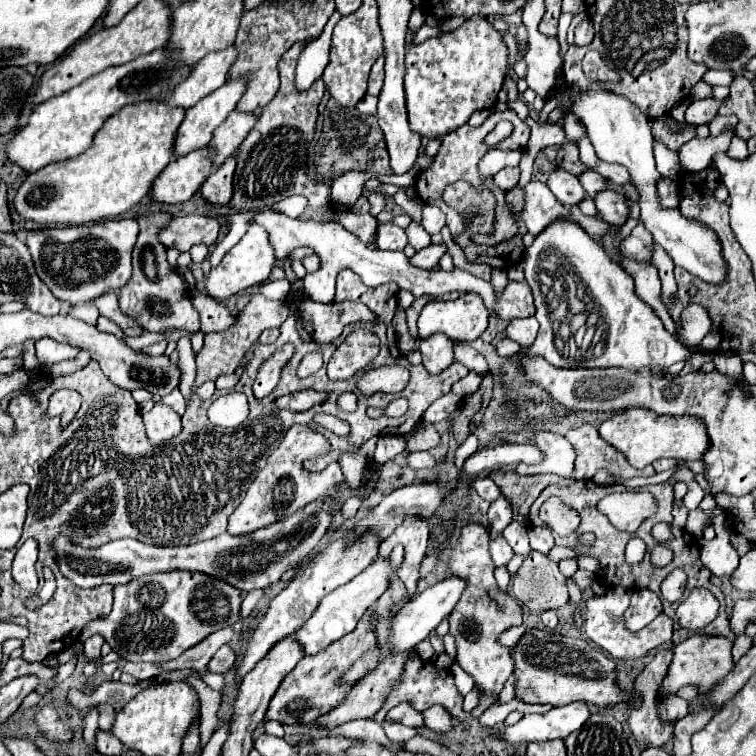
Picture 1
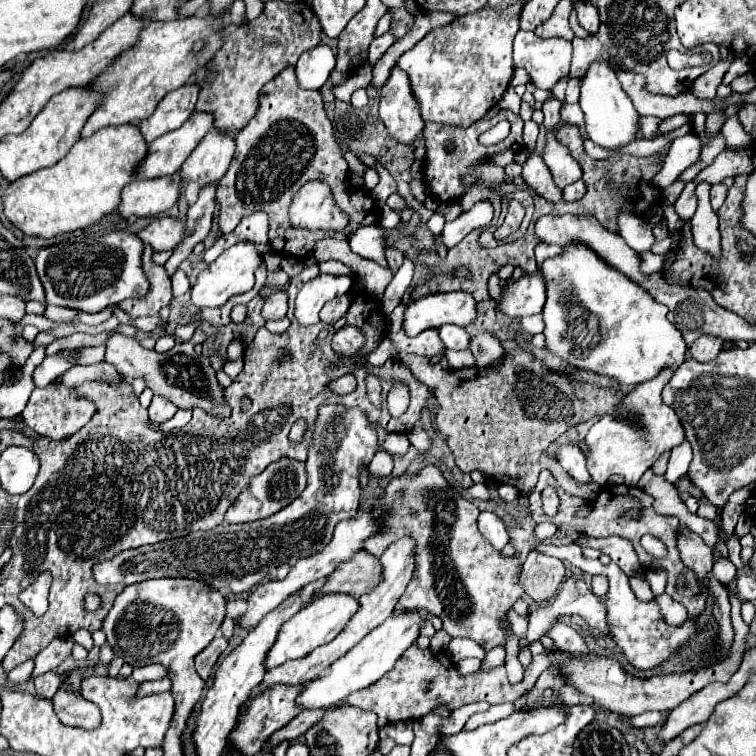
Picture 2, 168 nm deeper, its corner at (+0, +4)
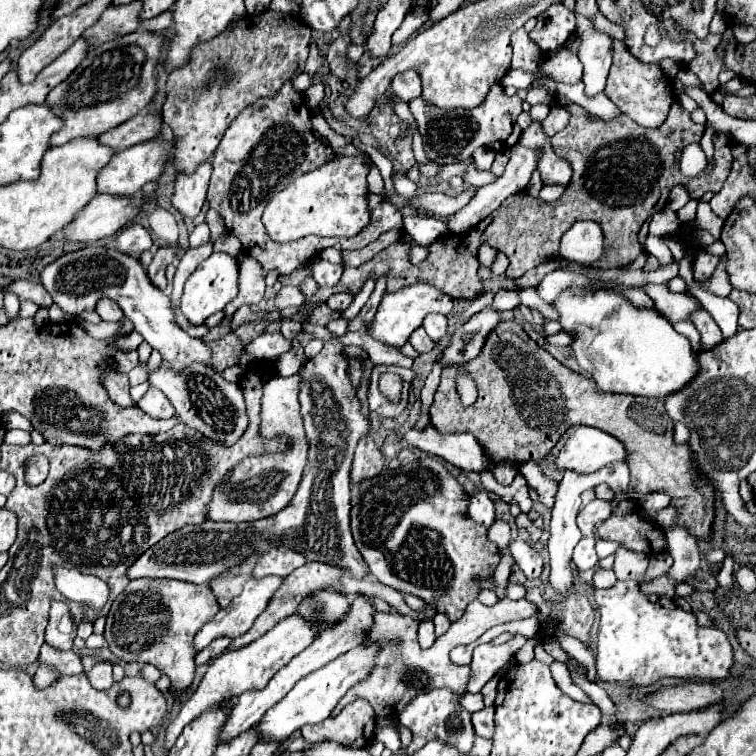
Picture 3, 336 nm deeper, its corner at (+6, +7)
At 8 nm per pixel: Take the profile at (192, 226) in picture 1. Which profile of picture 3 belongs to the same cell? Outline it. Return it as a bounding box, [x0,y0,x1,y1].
[115,223,153,255]

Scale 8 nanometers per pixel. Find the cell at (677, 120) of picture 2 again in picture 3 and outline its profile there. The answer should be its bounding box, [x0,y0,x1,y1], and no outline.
[542,106,570,140]

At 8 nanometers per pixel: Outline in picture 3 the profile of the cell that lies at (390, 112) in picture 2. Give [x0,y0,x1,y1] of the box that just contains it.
[389,71,421,105]

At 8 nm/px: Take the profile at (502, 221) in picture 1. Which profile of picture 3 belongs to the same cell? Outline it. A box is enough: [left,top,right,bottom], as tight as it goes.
[409,85,523,165]

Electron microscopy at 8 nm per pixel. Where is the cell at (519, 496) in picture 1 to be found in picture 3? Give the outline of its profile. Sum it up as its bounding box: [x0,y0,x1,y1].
[429,321,715,539]

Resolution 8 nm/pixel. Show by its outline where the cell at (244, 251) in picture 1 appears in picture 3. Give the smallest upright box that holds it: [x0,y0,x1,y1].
[179,253,239,325]

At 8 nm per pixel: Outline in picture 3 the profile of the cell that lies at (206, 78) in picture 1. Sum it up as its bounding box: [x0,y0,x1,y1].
[99,113,163,151]

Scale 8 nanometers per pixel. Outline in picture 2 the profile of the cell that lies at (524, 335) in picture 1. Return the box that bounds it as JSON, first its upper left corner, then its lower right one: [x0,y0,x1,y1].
[519,314,543,334]

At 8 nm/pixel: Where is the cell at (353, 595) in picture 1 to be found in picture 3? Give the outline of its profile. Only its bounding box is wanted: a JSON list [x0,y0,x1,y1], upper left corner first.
[165,613,321,751]

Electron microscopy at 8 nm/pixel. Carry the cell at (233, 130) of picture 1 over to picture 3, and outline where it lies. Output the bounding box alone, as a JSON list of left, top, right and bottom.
[173,161,213,217]

